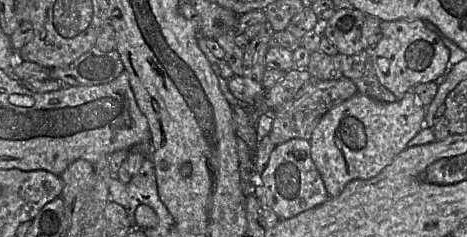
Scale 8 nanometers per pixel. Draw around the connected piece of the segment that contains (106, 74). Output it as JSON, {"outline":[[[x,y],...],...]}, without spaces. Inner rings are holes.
{"outline":[[[94,46],[73,63],[51,69],[50,79],[66,87],[96,86],[114,81],[124,71],[117,50],[102,52]]]}

